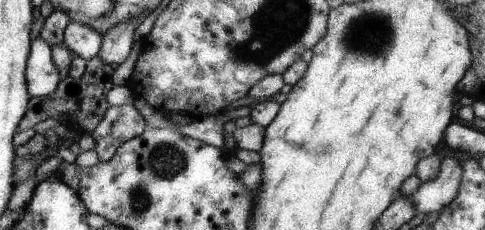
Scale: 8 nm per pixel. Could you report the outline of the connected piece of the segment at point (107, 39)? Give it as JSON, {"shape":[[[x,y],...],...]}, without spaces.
{"shape":[[[141,16],[141,18],[127,18],[123,22],[115,24],[113,28],[109,28],[102,35],[101,50],[96,55],[99,56],[99,60],[109,65],[123,63],[135,42],[133,32],[143,18],[144,16]]]}

